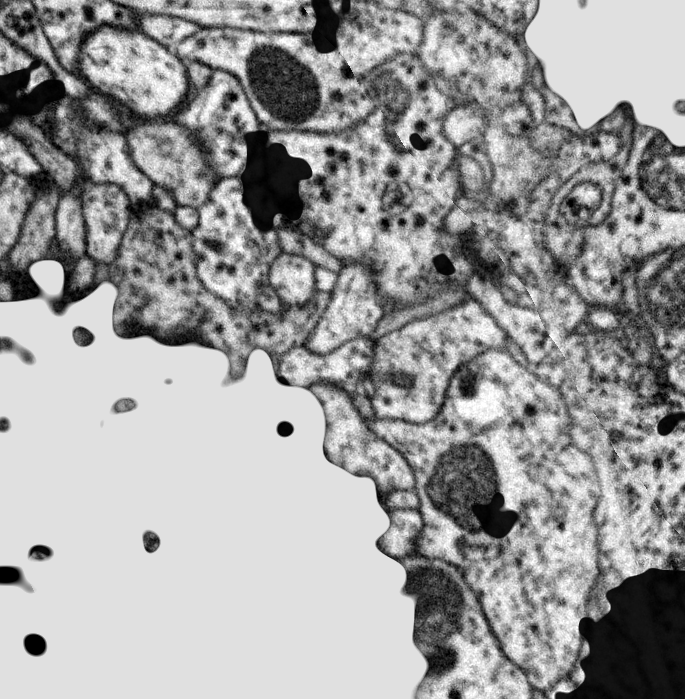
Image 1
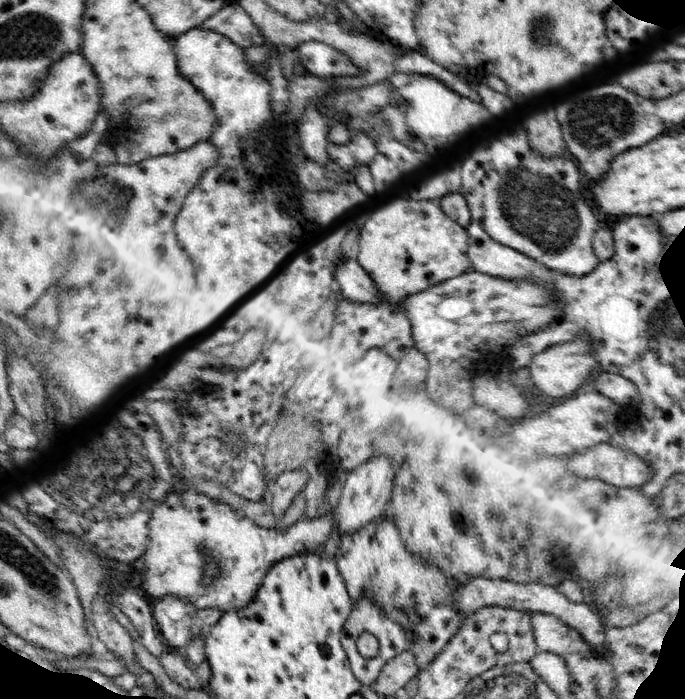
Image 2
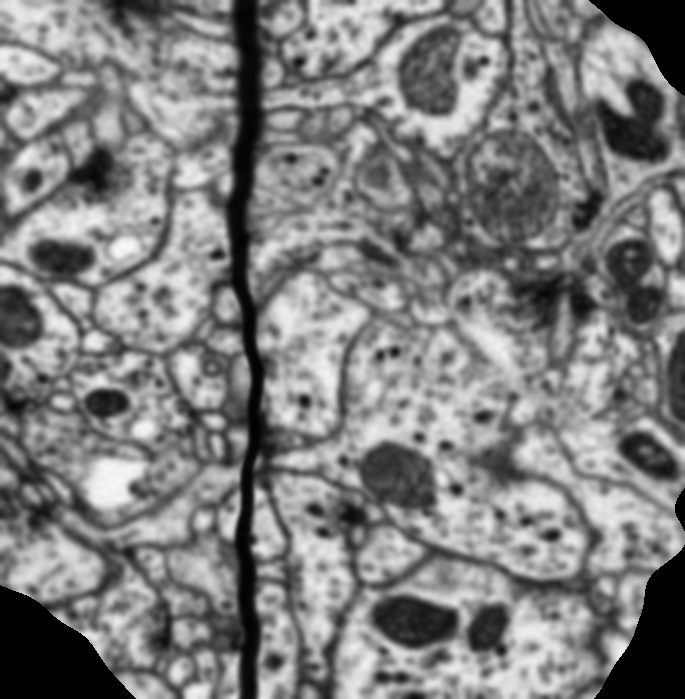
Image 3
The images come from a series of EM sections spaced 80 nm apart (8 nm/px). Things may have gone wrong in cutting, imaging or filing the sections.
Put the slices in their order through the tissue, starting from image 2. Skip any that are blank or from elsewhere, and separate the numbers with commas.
2, 3, 1

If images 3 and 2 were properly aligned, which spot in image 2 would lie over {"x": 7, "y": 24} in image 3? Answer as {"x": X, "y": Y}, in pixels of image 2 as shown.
{"x": 648, "y": 502}

